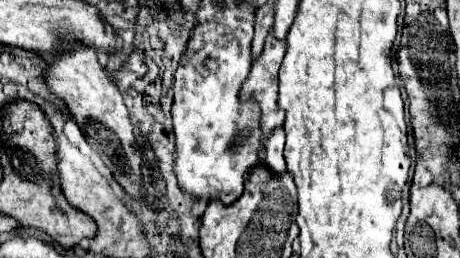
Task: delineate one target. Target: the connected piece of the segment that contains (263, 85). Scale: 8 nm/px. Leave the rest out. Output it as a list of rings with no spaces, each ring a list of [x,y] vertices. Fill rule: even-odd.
[[[268,34],[262,54],[252,62],[252,70],[242,84],[240,98],[254,98],[262,108],[264,142],[276,126],[284,124],[284,110],[278,108],[278,68],[286,54],[286,40]]]

